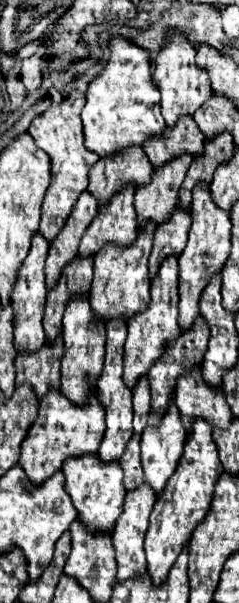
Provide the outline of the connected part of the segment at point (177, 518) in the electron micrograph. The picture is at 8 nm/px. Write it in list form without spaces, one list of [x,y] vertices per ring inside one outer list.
[[[195,420],[193,432],[187,436],[183,458],[175,474],[169,478],[161,498],[155,502],[151,512],[151,524],[145,536],[145,554],[151,578],[155,582],[163,582],[167,578],[167,570],[175,564],[175,558],[183,552],[183,546],[191,540],[191,534],[199,522],[203,522],[203,514],[207,514],[207,506],[211,504],[211,494],[215,494],[215,478],[223,472],[219,462],[217,446],[211,438],[211,426],[205,420]]]

